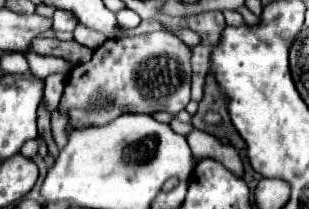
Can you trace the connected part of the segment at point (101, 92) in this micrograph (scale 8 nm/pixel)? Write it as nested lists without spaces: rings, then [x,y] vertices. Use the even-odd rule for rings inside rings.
[[[154,31],[122,41],[106,41],[94,49],[88,63],[80,63],[70,71],[60,109],[70,115],[74,129],[106,123],[122,113],[168,111],[176,115],[190,101],[190,73],[190,51],[172,33]]]

